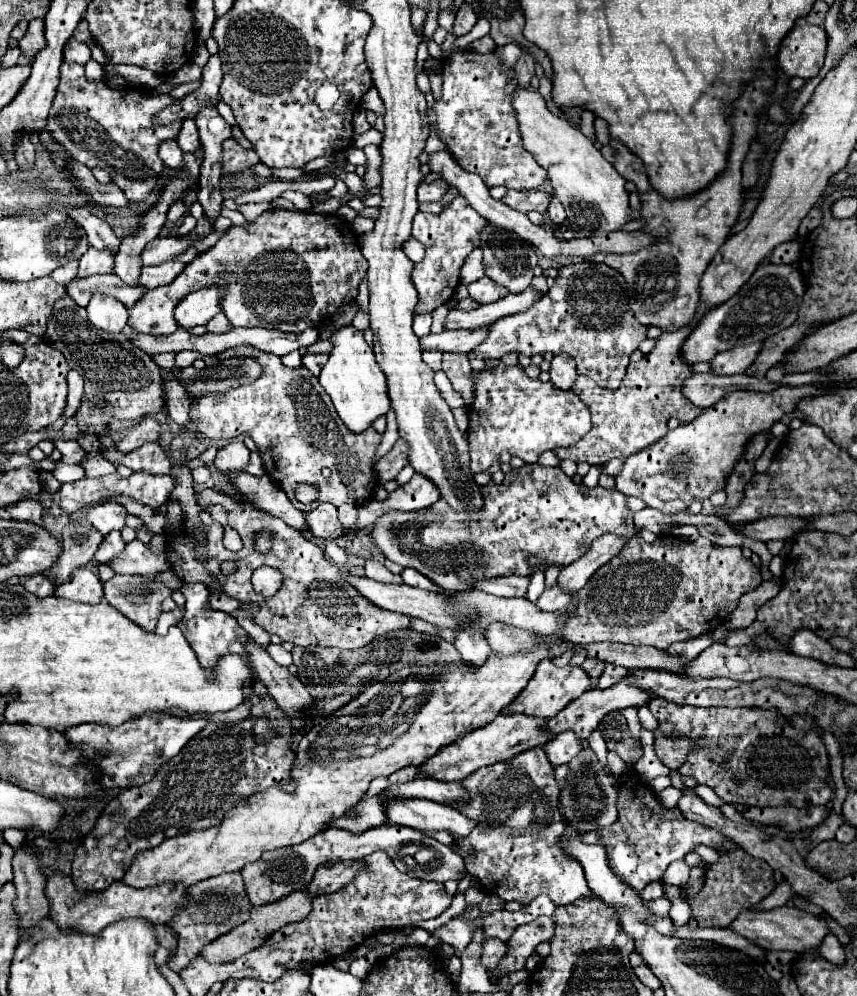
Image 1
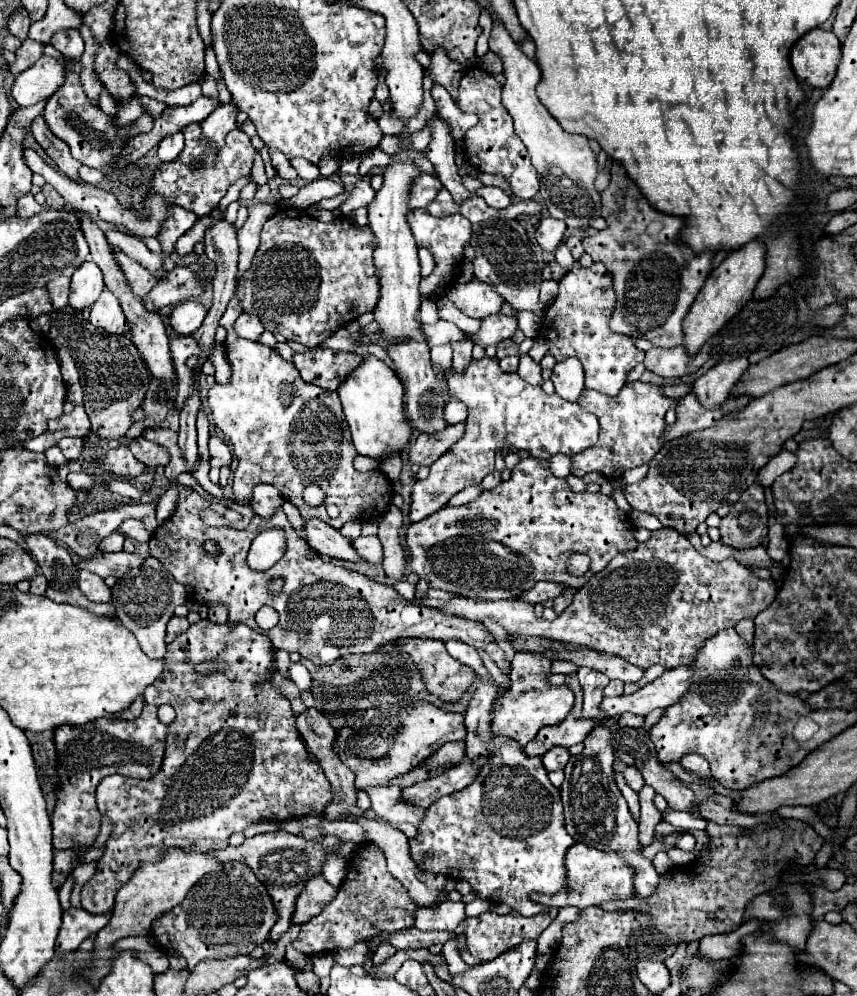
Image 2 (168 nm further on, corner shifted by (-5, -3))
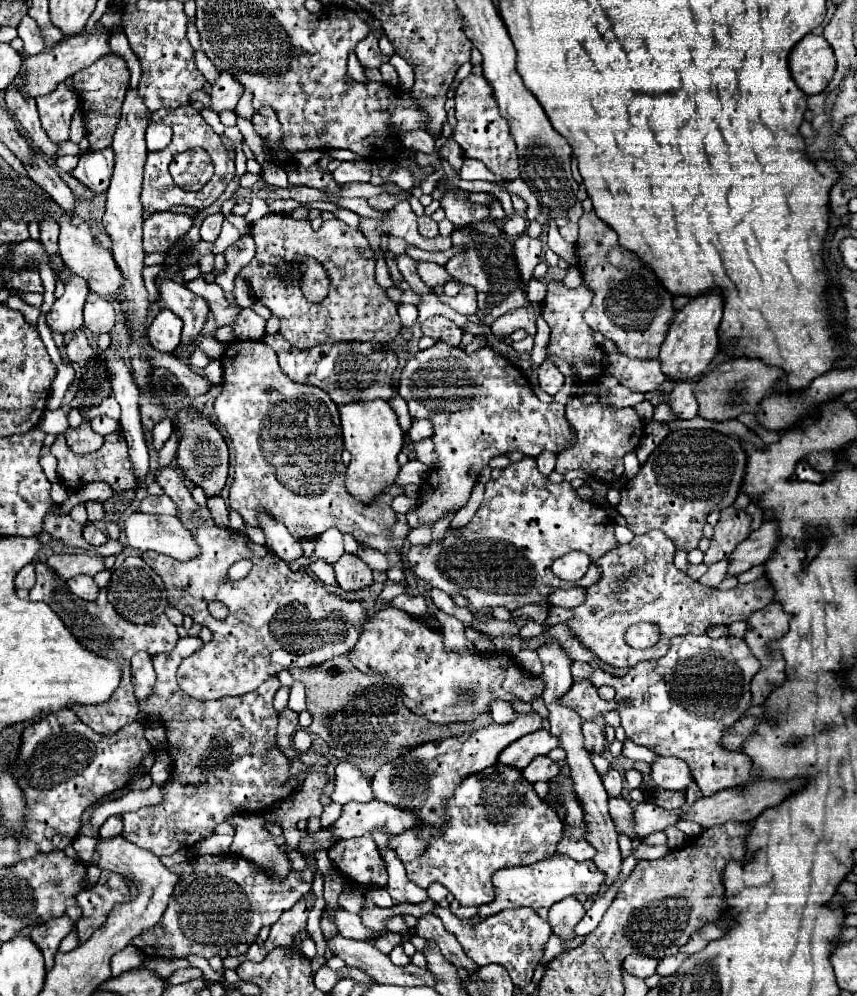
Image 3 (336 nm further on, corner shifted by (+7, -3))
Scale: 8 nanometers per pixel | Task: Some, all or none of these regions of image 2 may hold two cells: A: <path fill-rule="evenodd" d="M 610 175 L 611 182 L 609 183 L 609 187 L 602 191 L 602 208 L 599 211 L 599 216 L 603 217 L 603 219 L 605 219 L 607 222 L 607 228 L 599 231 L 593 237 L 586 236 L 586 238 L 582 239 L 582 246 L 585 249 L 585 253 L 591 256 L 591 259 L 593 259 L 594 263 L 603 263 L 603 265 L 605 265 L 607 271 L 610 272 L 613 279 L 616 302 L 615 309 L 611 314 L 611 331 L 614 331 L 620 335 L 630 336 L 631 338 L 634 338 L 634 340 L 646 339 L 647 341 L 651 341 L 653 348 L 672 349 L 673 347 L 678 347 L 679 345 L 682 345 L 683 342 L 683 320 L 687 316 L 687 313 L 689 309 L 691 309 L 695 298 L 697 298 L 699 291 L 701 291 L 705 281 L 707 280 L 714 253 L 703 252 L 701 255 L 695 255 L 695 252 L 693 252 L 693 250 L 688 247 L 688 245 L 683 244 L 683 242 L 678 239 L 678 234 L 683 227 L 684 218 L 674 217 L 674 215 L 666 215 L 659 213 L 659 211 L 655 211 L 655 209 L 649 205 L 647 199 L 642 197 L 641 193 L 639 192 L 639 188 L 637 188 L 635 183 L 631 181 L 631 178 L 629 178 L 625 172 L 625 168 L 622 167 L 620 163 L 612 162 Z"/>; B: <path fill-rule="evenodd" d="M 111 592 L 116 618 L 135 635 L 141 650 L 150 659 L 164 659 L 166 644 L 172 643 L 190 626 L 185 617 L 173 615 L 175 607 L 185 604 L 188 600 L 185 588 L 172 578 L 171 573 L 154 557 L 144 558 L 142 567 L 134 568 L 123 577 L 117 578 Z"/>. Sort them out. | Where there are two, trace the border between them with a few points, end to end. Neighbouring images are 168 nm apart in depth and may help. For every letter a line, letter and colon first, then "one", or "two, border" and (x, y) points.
A: one
B: two, border (174, 616), (166, 623), (164, 634), (166, 643)

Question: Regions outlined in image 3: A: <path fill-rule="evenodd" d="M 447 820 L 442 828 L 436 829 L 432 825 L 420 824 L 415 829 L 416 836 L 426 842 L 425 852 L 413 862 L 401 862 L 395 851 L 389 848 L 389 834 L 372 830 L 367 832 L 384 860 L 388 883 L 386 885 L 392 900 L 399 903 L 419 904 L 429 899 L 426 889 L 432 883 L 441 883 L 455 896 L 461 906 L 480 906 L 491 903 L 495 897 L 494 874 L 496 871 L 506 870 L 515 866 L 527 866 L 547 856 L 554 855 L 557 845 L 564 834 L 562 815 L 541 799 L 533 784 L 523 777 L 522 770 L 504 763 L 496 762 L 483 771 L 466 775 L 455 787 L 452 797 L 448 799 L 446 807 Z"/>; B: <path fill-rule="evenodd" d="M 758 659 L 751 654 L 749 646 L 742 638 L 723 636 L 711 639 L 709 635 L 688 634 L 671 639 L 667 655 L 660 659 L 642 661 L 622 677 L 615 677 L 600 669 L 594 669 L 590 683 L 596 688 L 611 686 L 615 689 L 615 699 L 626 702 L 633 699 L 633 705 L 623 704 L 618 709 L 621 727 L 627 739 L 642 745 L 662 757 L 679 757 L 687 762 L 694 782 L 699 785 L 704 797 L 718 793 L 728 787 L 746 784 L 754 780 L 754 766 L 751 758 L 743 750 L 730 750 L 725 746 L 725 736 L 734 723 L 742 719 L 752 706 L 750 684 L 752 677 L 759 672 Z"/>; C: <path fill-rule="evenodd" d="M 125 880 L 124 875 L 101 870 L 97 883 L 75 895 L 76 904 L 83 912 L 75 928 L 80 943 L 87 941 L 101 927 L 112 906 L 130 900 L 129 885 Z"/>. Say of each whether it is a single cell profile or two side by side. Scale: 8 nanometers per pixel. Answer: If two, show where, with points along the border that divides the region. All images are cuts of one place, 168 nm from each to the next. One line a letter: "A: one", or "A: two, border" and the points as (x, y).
A: two, border (404, 864), (406, 876), (412, 882), (425, 889)
B: one
C: one

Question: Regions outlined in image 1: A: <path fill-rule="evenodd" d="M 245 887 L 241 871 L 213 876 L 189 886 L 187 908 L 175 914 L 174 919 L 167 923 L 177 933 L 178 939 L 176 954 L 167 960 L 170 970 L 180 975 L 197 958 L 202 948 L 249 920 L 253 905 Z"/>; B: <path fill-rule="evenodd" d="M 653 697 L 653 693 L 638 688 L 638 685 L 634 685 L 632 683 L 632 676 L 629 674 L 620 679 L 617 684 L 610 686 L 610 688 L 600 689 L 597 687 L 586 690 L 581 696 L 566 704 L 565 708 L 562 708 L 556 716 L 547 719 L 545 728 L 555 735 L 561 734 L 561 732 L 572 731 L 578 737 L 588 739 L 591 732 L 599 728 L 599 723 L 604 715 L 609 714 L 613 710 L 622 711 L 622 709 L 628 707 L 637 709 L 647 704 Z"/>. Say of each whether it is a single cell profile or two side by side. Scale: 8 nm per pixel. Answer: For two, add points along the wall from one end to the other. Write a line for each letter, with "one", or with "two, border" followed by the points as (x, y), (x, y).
A: one
B: one

